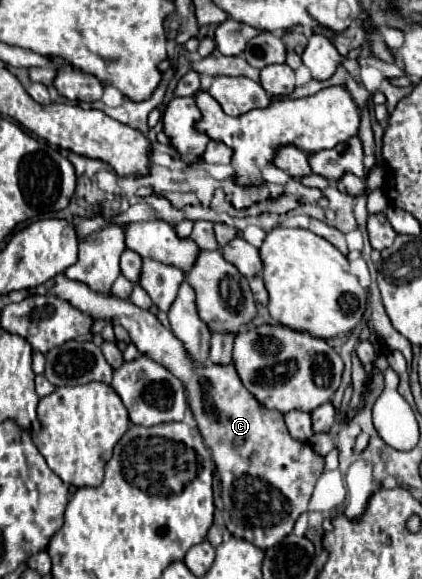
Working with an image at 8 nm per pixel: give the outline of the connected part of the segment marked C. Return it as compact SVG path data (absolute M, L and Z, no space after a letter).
M62 273L30 291L66 299L94 319L120 323L130 333L132 343L142 355L160 363L182 381L188 405L192 409L200 435L212 453L216 473L222 481L224 521L234 537L246 539L260 549L268 549L292 533L296 519L308 511L308 501L312 497L314 485L324 471L324 457L318 455L310 447L310 443L296 441L288 433L282 413L264 407L242 385L234 363L196 363L188 355L184 343L170 329L166 329L156 319L156 315L132 305L130 301L98 295L84 283L66 279Z

